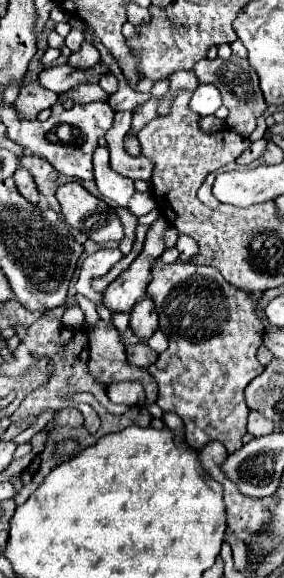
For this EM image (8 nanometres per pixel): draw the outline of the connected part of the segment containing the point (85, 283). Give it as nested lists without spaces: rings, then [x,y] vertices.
[[[99,249],[97,253],[89,255],[80,266],[80,274],[75,285],[77,293],[87,297],[96,305],[101,304],[103,292],[95,292],[91,288],[91,281],[105,277],[121,257],[123,253],[119,249]]]

